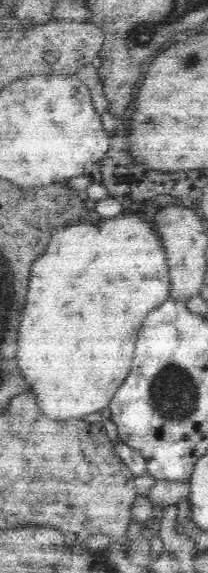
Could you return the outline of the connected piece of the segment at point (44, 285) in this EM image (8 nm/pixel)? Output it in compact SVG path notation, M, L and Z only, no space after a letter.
M122 214L117 217L111 219L102 219L102 222L94 223L82 223L77 225L68 225L67 227L61 228L58 231L54 232L54 234L50 237L50 244L48 244L48 250L46 250L46 254L42 256L42 258L38 258L36 262L34 262L34 266L32 266L32 276L30 276L30 290L28 290L28 298L26 298L26 308L24 308L24 312L22 312L22 322L20 322L20 336L18 336L18 346L16 348L16 358L18 362L18 366L20 366L20 372L24 374L24 378L26 378L26 382L30 384L30 388L36 392L36 398L38 398L38 403L42 412L51 419L80 419L82 416L86 416L86 414L94 414L96 412L99 415L106 413L112 398L116 395L116 392L120 389L120 385L123 384L125 378L130 375L132 371L133 357L136 347L136 338L138 338L138 330L142 328L144 323L144 319L147 317L147 314L151 312L151 309L160 306L164 300L168 299L171 294L171 280L169 277L169 266L167 263L166 249L162 245L162 240L160 241L161 236L156 234L154 225L150 220L140 218L139 215L135 214Z

